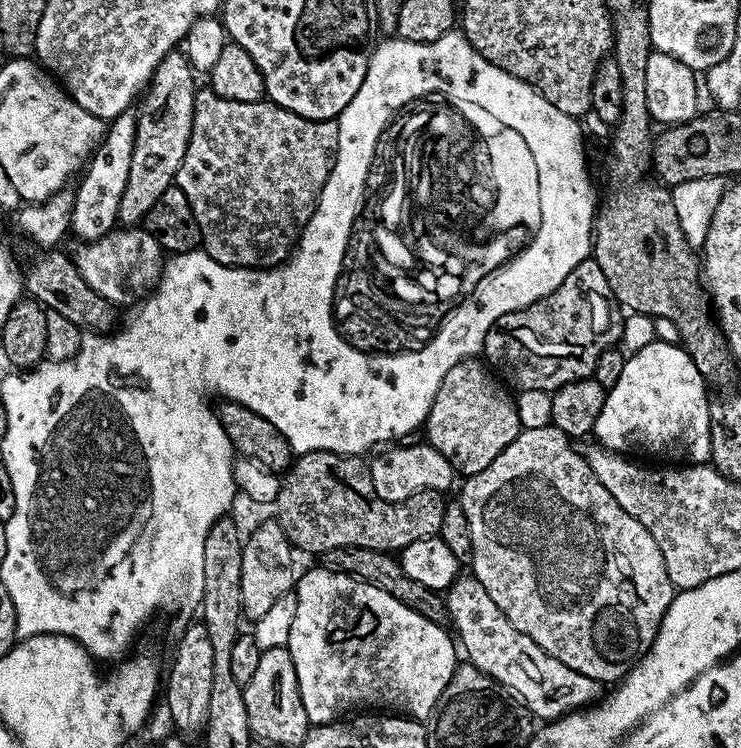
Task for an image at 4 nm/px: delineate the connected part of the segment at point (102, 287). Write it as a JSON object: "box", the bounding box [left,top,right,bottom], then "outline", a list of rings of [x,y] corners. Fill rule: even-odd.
{"box":[74,226,166,306],"outline":[[[124,226],[107,232],[101,240],[90,240],[79,246],[81,248],[74,252],[74,263],[82,278],[86,278],[86,286],[114,306],[135,305],[160,282],[166,253],[143,226]]]}

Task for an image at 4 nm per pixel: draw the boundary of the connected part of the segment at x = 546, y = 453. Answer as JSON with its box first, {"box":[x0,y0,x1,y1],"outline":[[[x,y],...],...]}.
{"box":[458,426,674,682],"outline":[[[551,426],[546,428],[525,428],[478,474],[467,477],[460,488],[458,501],[465,512],[466,520],[469,522],[470,538],[473,540],[473,562],[470,567],[471,575],[476,577],[478,582],[494,598],[494,606],[506,613],[508,620],[519,632],[526,634],[526,638],[534,638],[546,654],[558,658],[558,662],[566,662],[570,670],[578,670],[578,674],[586,674],[586,678],[594,678],[601,682],[619,682],[631,672],[635,664],[644,659],[644,655],[652,648],[654,638],[662,626],[662,618],[670,606],[674,589],[670,582],[670,574],[666,574],[666,562],[662,558],[662,550],[658,550],[658,542],[650,538],[650,530],[638,522],[618,502],[614,502],[614,494],[598,482],[594,470],[590,470],[587,459],[580,456],[572,449],[573,441],[562,430]]]}

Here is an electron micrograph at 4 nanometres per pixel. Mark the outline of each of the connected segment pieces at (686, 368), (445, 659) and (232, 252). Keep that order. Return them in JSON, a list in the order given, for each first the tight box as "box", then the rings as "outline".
[{"box":[594,339,712,464],"outline":[[[653,339],[652,344],[644,344],[633,356],[629,355],[622,366],[618,382],[604,393],[602,414],[594,429],[599,443],[610,452],[636,454],[645,452],[648,456],[661,456],[664,462],[687,462],[708,464],[712,459],[710,450],[710,418],[712,409],[708,400],[709,385],[704,383],[698,366],[679,343],[667,344]]]},{"box":[286,566,458,725],"outline":[[[327,566],[319,567],[310,569],[297,579],[294,589],[297,609],[286,645],[294,658],[302,706],[306,706],[309,725],[330,724],[357,710],[387,710],[421,722],[427,721],[458,663],[458,648],[449,629],[410,610],[410,606],[402,606],[398,598],[390,598],[390,594],[378,590],[378,586],[333,572]]]},{"box":[174,88,338,268],"outline":[[[202,88],[197,91],[194,106],[194,122],[190,142],[187,143],[186,156],[179,166],[174,184],[180,188],[190,202],[194,211],[195,221],[198,222],[202,250],[210,254],[216,262],[222,262],[231,268],[274,268],[284,263],[292,255],[300,232],[308,225],[317,202],[320,201],[322,190],[326,186],[326,178],[330,178],[330,170],[334,166],[334,158],[338,154],[338,126],[336,120],[307,120],[282,106],[273,104],[267,99],[254,102],[234,102],[222,98],[211,88]]]}]

